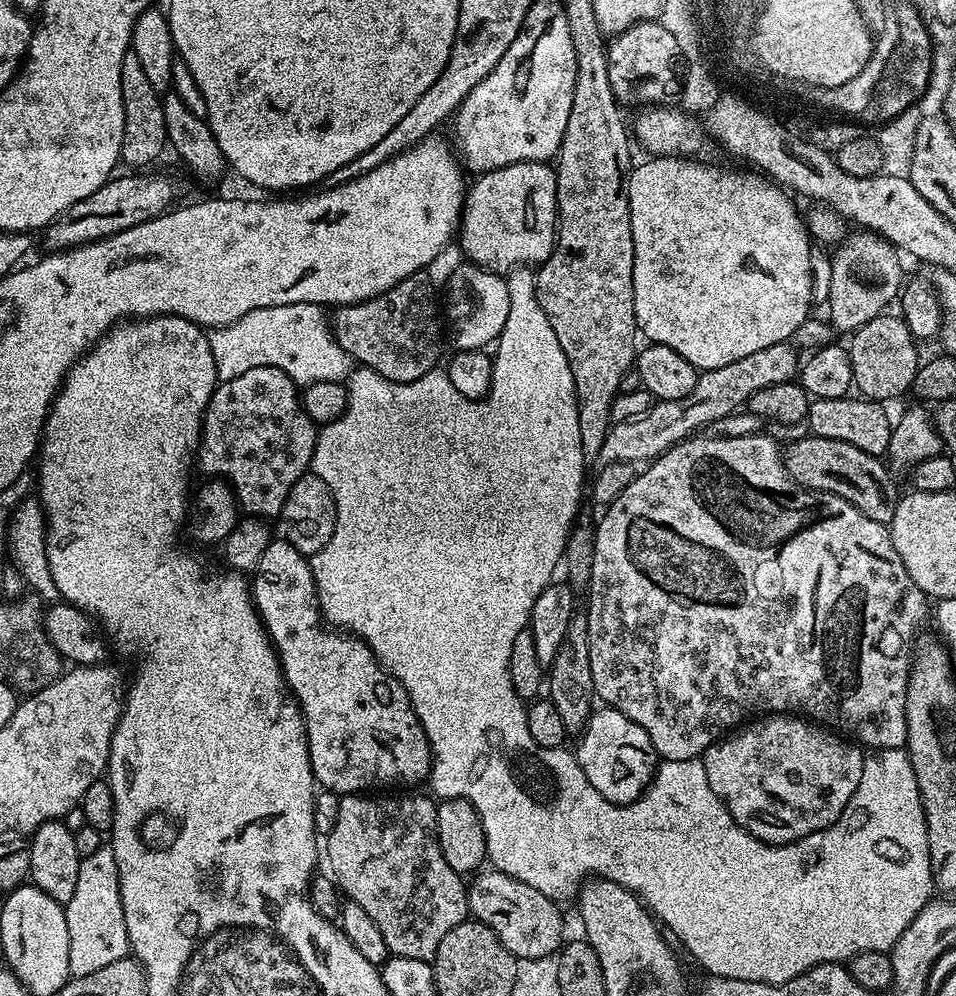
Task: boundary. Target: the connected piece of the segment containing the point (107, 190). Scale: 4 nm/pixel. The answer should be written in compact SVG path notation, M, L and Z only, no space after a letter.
M128 174L108 181L90 198L82 198L82 202L74 202L70 210L66 210L60 217L49 224L43 233L44 240L49 244L49 249L63 250L76 248L80 244L89 244L107 236L118 234L122 230L130 230L155 216L173 207L172 199L176 196L176 188L164 176L144 176L148 174Z

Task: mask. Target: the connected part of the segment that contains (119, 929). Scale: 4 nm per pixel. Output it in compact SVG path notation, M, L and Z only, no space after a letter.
M101 846L94 854L83 857L79 864L77 889L65 905L66 924L70 935L70 974L85 977L102 970L129 953L128 930L122 906L120 875L111 847Z

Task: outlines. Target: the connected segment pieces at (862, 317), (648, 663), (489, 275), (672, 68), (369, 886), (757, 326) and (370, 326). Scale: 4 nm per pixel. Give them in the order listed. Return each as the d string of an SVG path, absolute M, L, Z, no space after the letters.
M856 230L856 233L849 233L844 240L837 245L837 248L833 251L832 254L832 279L830 281L830 294L826 303L826 310L829 310L830 314L828 314L829 323L838 331L845 332L845 334L850 334L857 329L859 329L862 325L865 325L866 322L872 321L876 316L881 315L887 308L885 308L891 301L892 303L899 297L899 294L902 290L902 285L904 282L904 277L902 278L902 270L900 268L900 260L901 257L897 252L897 249L893 247L888 240L883 239L883 237L877 235L876 232L870 232L867 230Z
M697 434L687 440L667 448L661 456L656 457L647 465L644 473L636 474L625 489L621 490L618 497L603 509L604 517L600 520L600 525L596 524L593 538L593 566L590 570L589 588L586 593L588 600L588 610L586 617L589 628L589 648L590 648L590 674L594 678L594 690L607 707L618 710L630 718L630 722L638 722L646 734L650 734L653 744L658 746L658 756L661 761L665 760L694 760L703 757L704 751L711 744L715 744L725 734L731 733L737 726L743 725L749 718L757 714L799 714L804 718L811 718L815 723L823 724L845 737L851 738L857 745L868 750L879 750L882 748L904 748L908 743L908 723L906 722L906 698L908 694L908 679L914 659L914 645L917 643L916 631L920 628L920 623L930 616L930 600L925 596L923 590L910 578L902 559L898 556L891 541L889 525L874 522L874 518L866 518L862 510L858 510L846 498L838 498L834 494L825 492L812 492L808 488L803 488L788 475L784 465L784 452L768 434L759 434L748 437L726 437L715 436L713 434Z
M463 262L448 276L448 304L446 300L446 320L452 323L452 340L456 343L455 347L461 352L474 352L477 350L487 349L489 346L495 345L502 334L502 326L506 326L506 314L510 311L510 290L508 289L507 279L501 273L488 272L485 268L479 268L476 264L471 262Z
M656 20L631 24L625 32L611 37L607 49L610 86L621 105L664 106L681 95L686 71L681 52L673 35Z
M344 794L339 800L336 821L328 832L328 864L335 883L347 899L358 902L358 906L374 918L391 955L435 960L442 938L470 916L465 877L450 870L446 858L442 858L442 846L436 833L437 801L428 794L380 796L377 800L371 800L368 794Z
M652 156L645 164L637 163L628 173L628 205L634 234L634 314L639 335L643 339L645 336L645 341L678 350L686 362L698 370L709 372L718 366L730 366L730 362L738 362L738 358L758 354L758 350L766 350L766 346L791 341L798 326L809 320L811 312L808 311L814 308L811 296L811 252L814 244L808 235L805 217L796 213L793 197L783 187L769 182L760 174L743 176L740 172L727 172L724 168L700 162L696 158Z
M427 271L416 272L410 278L398 282L390 290L378 294L369 300L357 304L345 304L337 307L336 321L331 321L331 330L346 354L352 356L357 365L382 374L394 382L414 382L422 374L437 367L436 359L440 356L440 320L442 324L442 304L436 301L436 288L428 277Z

